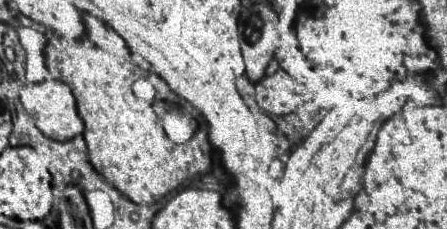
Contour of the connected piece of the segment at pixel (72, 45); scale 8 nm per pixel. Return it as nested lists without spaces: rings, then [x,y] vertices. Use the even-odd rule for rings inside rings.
[[[57,36],[47,40],[43,54],[49,76],[71,84],[77,110],[85,124],[83,138],[89,162],[131,202],[151,206],[187,186],[196,176],[206,176],[210,172],[212,149],[207,132],[195,132],[193,138],[181,146],[173,144],[165,136],[151,104],[139,100],[131,92],[131,84],[143,76],[139,66],[115,60],[115,56],[91,46],[85,40],[65,42]]]

